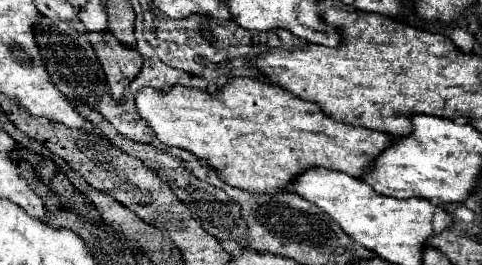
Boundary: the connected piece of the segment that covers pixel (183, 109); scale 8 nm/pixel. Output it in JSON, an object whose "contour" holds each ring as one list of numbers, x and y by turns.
{"contour":[[234,78,230,86,224,86,224,90,218,90,216,94,194,88,188,90,184,86,174,86,166,92,142,88,136,96,136,108,156,132,160,142,196,154,200,160,206,160,228,186,238,186,256,194,284,192,304,170,314,166,340,170,348,176,362,178,372,162,392,144,390,134,336,122,334,118,326,116,318,104,302,100,280,86,256,78]]}

